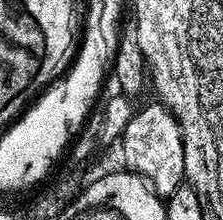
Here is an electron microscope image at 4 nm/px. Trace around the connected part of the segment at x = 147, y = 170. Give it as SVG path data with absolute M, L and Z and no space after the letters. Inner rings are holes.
M161 103L139 108L132 115L120 138L122 161L127 170L143 177L146 184L163 199L170 198L185 182L184 143L178 120Z

